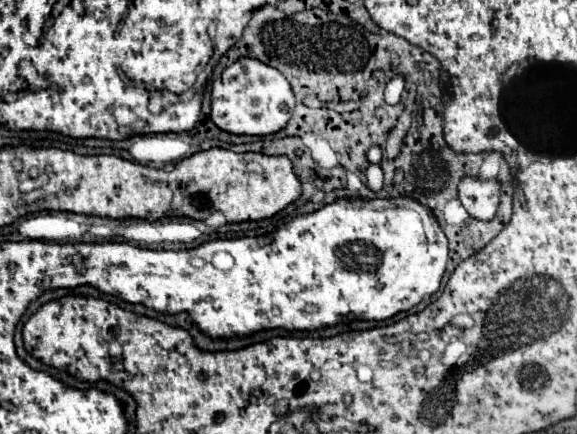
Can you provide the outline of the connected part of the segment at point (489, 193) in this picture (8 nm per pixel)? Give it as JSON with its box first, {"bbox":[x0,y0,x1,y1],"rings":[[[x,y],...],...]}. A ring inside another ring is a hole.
{"bbox":[458,176,502,222],"rings":[[[464,176],[458,184],[458,200],[472,218],[482,222],[490,222],[496,218],[500,196],[502,186],[498,178],[482,180],[474,176]]]}

